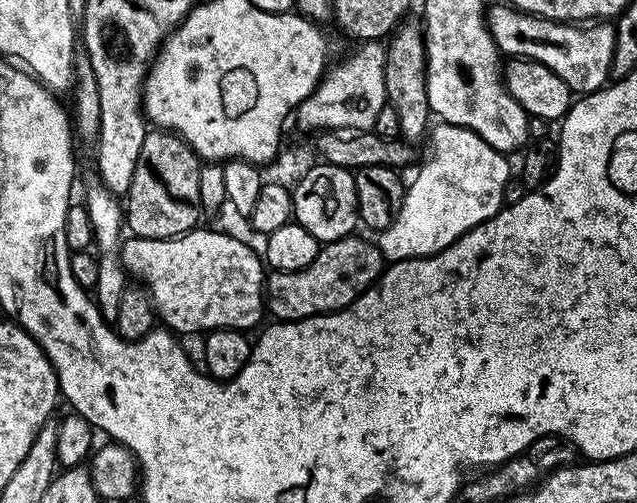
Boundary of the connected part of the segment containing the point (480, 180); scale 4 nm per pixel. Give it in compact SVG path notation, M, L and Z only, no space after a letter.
M436 123L431 126L430 141L431 137L432 150L416 178L405 188L398 219L379 234L385 262L433 257L466 235L466 231L495 217L504 205L504 188L510 176L505 154L466 127Z

